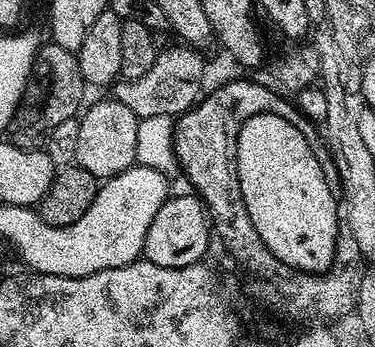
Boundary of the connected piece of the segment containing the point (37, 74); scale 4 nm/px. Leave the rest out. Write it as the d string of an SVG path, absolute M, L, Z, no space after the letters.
M51 41L45 42L36 52L24 96L20 99L19 122L30 129L52 131L54 125L62 125L62 121L77 118L85 102L84 90L86 84L82 77L82 69L78 69L76 52L62 49L62 45Z

